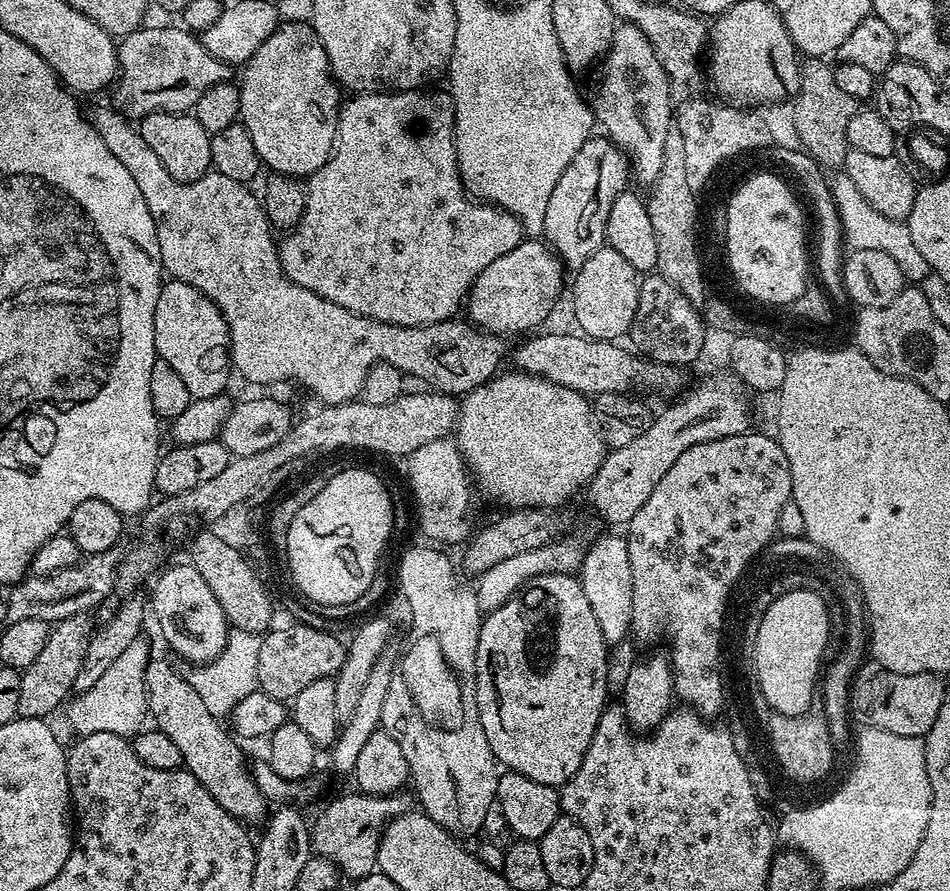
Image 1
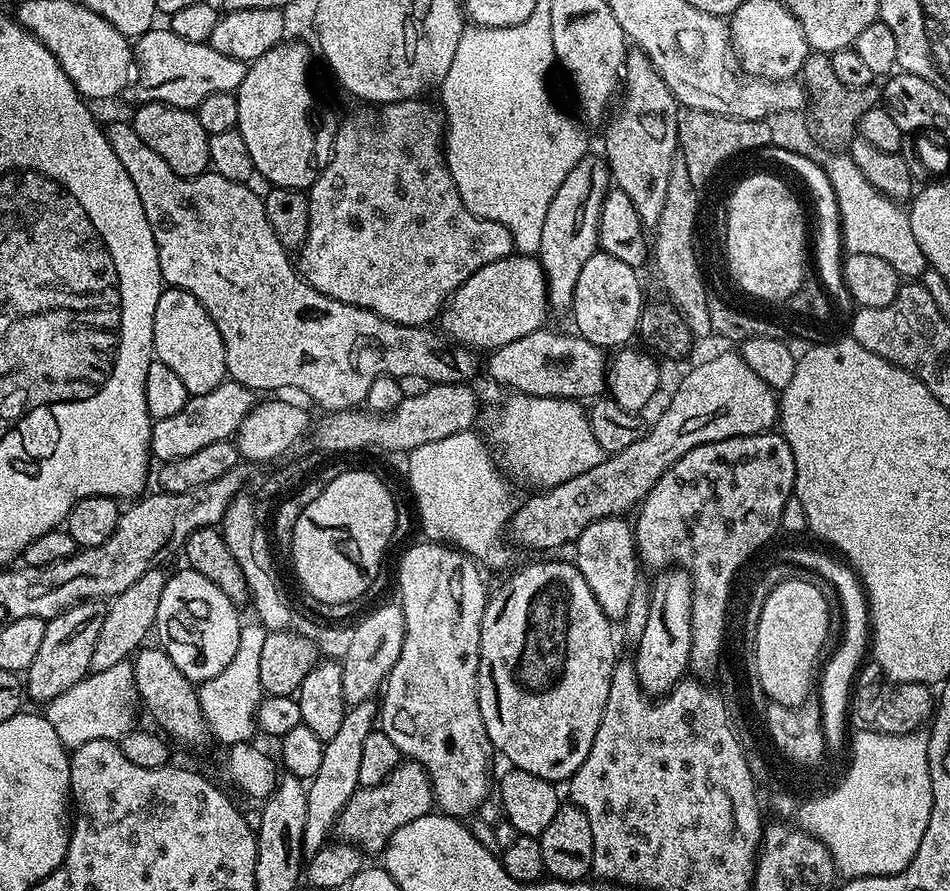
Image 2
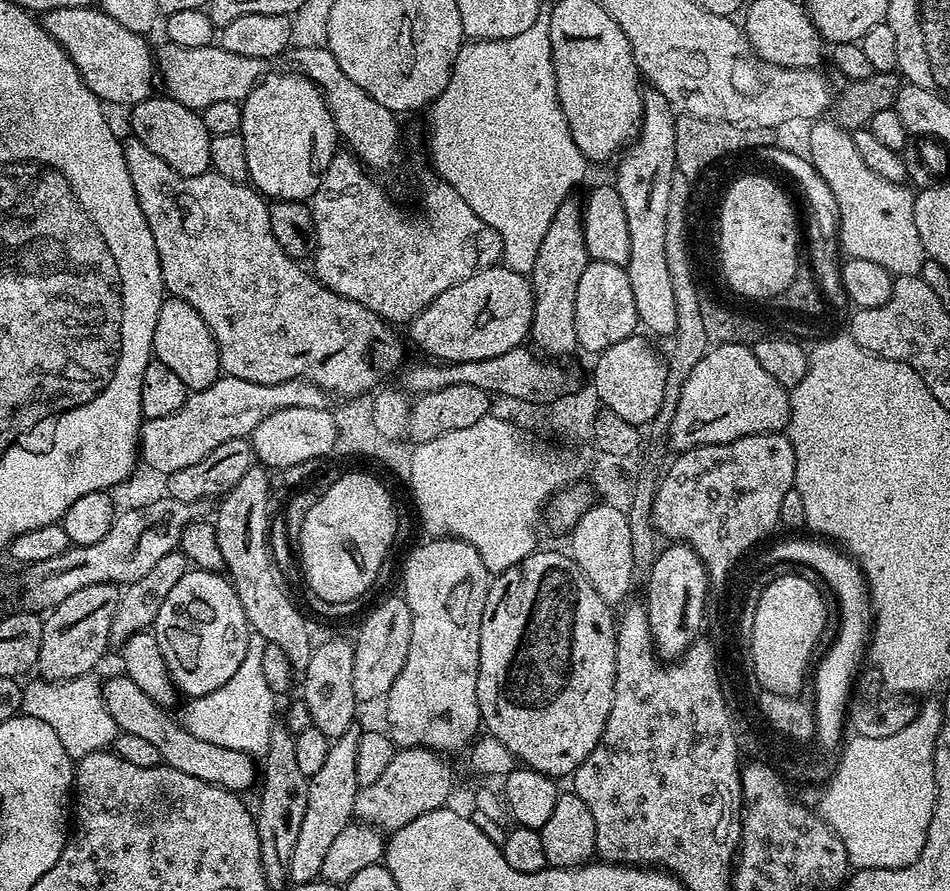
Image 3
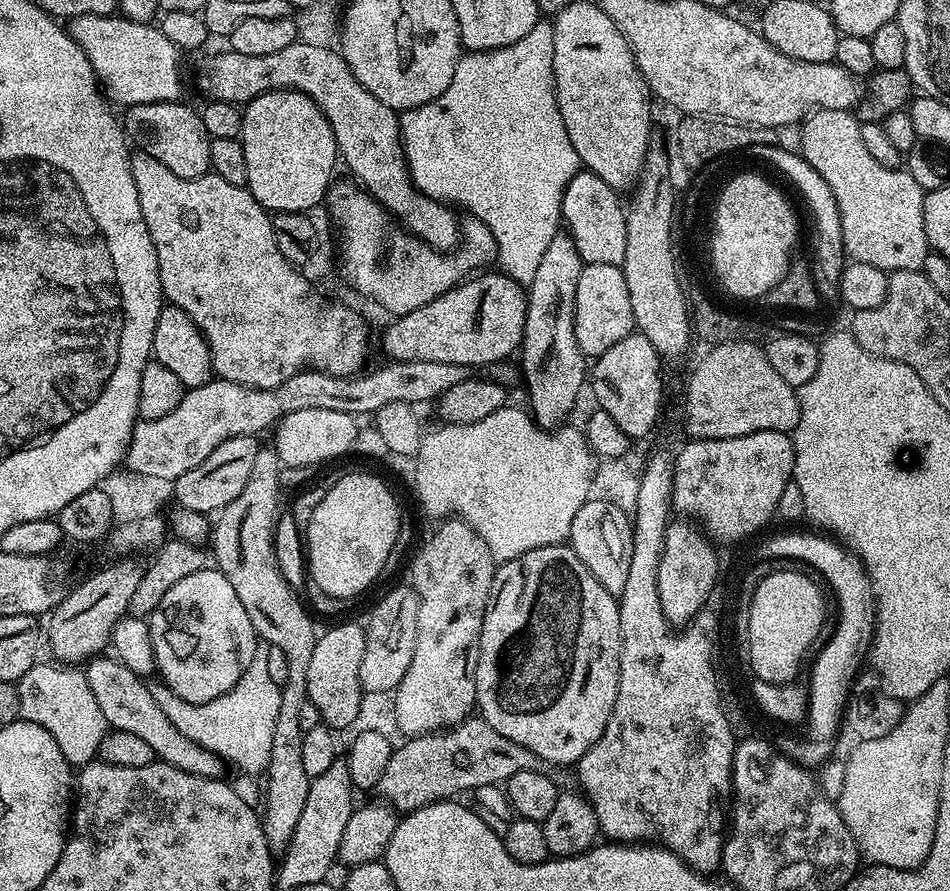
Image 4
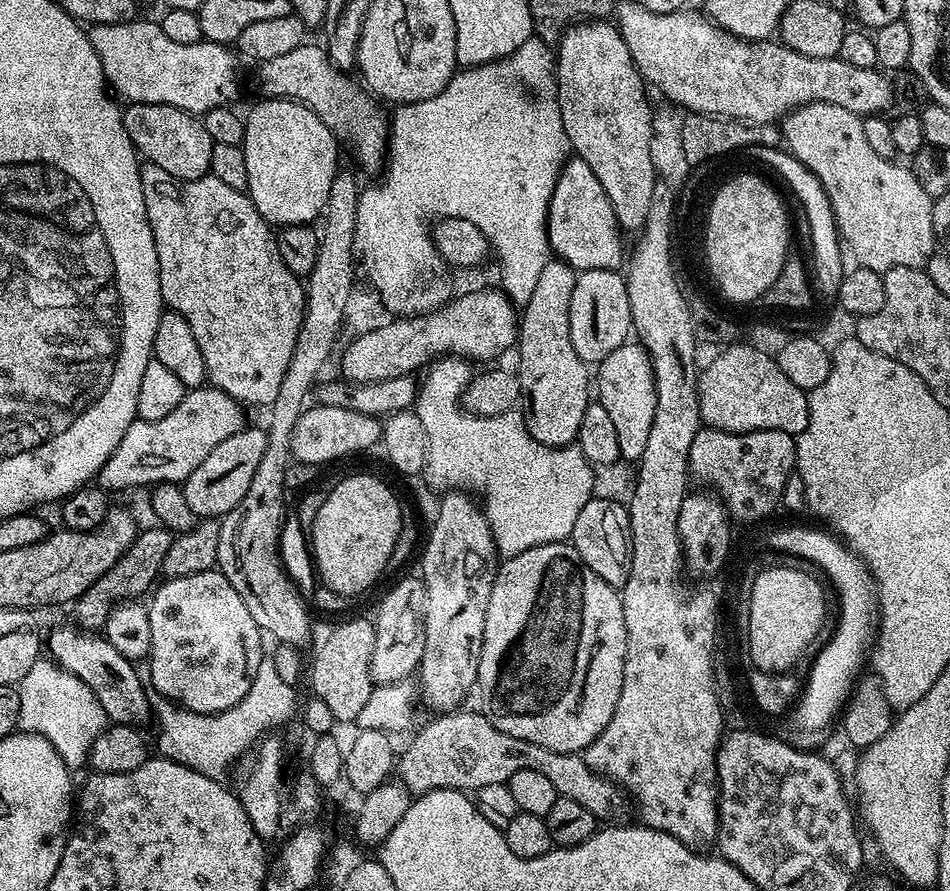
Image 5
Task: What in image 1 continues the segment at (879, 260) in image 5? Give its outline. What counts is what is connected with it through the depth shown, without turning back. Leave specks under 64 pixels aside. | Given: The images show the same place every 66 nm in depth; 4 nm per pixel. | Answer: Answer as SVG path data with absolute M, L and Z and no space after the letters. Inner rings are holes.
M833 176L830 180L831 192L840 219L843 243L852 250L882 250L882 254L890 254L890 258L898 262L898 270L902 270L905 281L919 282L926 279L930 275L928 263L922 254L918 254L918 246L914 246L914 238L910 238L907 223L886 218L886 214L878 214L878 210L874 210L874 206L870 206L870 202L858 194L858 186L854 186L848 176Z

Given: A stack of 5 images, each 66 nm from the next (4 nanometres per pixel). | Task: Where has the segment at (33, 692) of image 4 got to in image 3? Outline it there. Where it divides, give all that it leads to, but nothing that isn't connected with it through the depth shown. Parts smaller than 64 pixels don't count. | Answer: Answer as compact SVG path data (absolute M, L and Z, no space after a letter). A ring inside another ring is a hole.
M89 674L73 680L29 679L20 694L23 715L38 718L46 722L46 726L54 726L58 742L66 746L66 754L73 761L81 760L86 754L105 751L118 735L114 718L110 718L110 710L106 710L101 681L96 678Z

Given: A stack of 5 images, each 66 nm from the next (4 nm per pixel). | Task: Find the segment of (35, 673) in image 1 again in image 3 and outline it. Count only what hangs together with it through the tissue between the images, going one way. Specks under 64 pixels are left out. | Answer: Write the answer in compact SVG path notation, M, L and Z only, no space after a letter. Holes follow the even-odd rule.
M99 584L98 586L85 586L82 590L74 590L66 602L58 602L56 608L51 609L43 617L42 650L38 650L36 668L39 675L46 680L73 680L79 676L95 673L100 659L110 649L110 622L114 622L114 610L118 610L121 589L114 584Z

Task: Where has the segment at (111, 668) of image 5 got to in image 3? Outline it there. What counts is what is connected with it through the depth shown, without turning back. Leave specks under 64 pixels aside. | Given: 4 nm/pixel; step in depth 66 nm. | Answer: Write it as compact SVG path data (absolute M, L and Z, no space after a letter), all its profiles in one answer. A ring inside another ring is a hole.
M112 676L108 681L103 681L102 687L106 710L110 710L110 718L114 718L117 729L149 740L167 767L182 770L182 774L190 774L190 778L202 778L202 782L210 782L237 794L244 794L252 783L257 783L258 764L253 757L242 750L226 750L226 746L214 746L214 742L194 738L194 734L190 734L190 730L186 730L177 717L175 720L171 716L173 713L169 709L161 708L158 702L151 700L135 682L130 682L128 676Z

